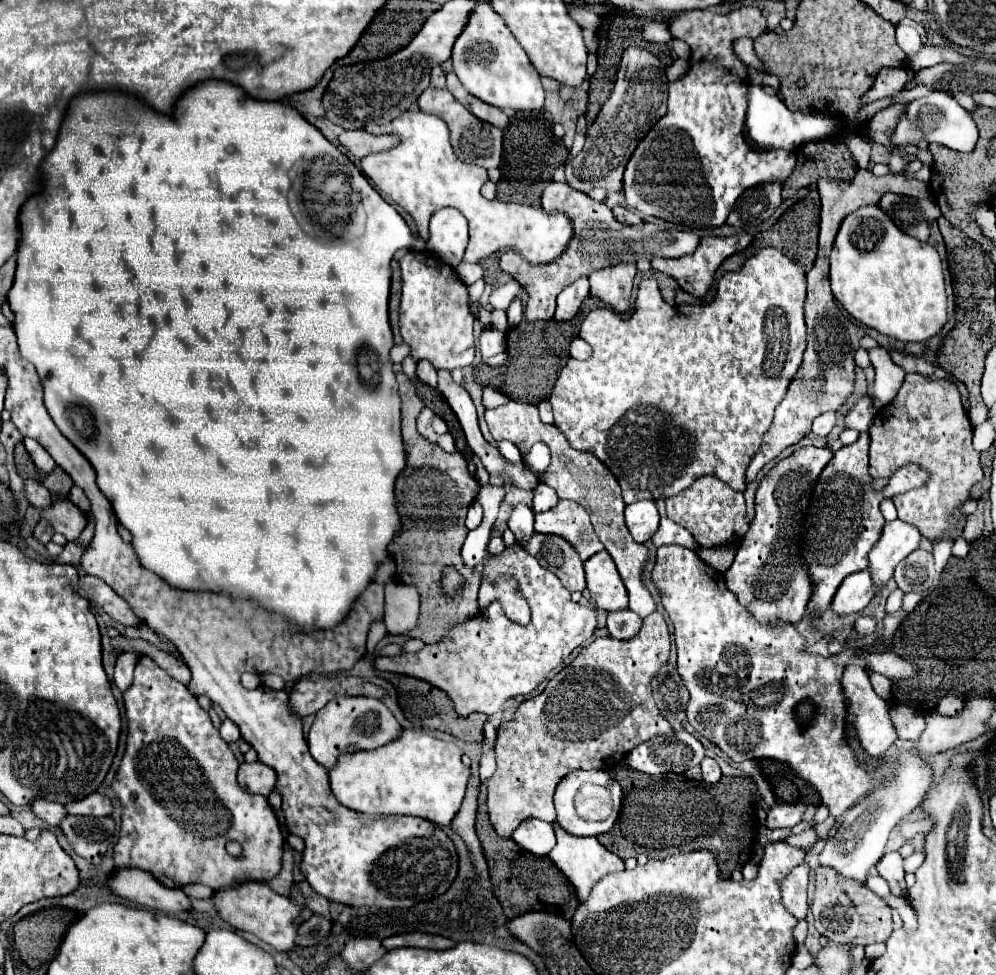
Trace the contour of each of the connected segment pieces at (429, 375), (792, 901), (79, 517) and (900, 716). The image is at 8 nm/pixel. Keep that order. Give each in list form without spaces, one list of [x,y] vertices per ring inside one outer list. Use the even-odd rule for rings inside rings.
[[[420,361],[418,363],[418,369],[416,369],[416,375],[418,375],[418,379],[422,383],[426,383],[430,387],[436,387],[438,377],[436,377],[436,369],[430,365],[430,361]]]
[[[802,863],[792,869],[782,883],[782,899],[786,909],[800,921],[808,915],[808,899],[806,899],[806,885],[808,885],[808,865]]]
[[[70,501],[50,505],[42,511],[42,517],[48,519],[54,525],[56,533],[62,533],[68,541],[76,541],[88,525],[88,517]]]
[[[904,705],[892,707],[890,709],[890,719],[892,719],[892,725],[894,725],[898,737],[904,739],[904,741],[916,741],[926,727],[924,717],[918,715],[916,711],[904,707]]]

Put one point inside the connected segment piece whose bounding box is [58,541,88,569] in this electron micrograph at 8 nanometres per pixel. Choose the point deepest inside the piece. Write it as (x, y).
(72, 552)

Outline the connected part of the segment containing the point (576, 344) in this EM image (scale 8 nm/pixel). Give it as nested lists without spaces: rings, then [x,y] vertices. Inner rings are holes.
[[[576,337],[576,339],[572,341],[570,355],[572,355],[574,359],[590,359],[590,355],[592,355],[592,347],[590,347],[590,345],[588,345],[584,339]]]

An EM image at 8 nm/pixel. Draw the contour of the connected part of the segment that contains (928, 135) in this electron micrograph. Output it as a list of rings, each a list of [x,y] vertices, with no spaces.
[[[930,93],[926,97],[914,99],[908,105],[908,111],[900,117],[900,123],[892,135],[892,157],[890,157],[890,169],[894,173],[900,173],[906,169],[908,161],[906,161],[906,153],[900,149],[900,145],[908,143],[908,145],[916,145],[918,141],[936,141],[938,137],[952,137],[952,143],[958,143],[958,151],[968,153],[974,149],[976,141],[978,141],[978,127],[972,119],[972,115],[958,105],[958,101],[948,95],[948,93]]]

